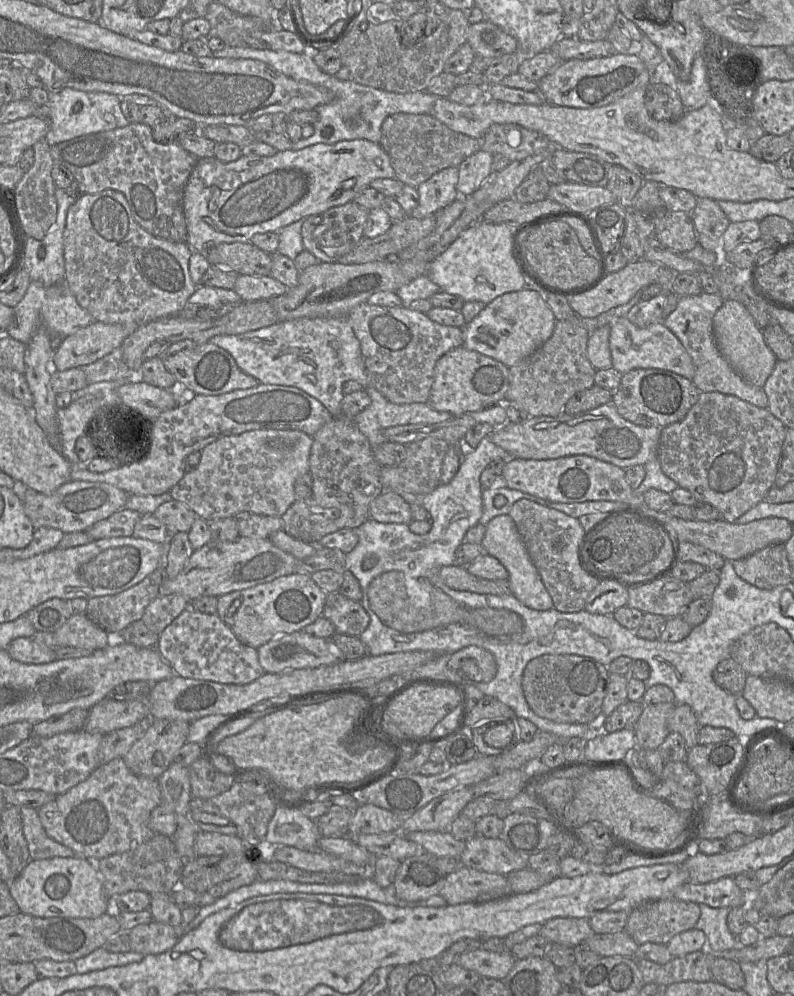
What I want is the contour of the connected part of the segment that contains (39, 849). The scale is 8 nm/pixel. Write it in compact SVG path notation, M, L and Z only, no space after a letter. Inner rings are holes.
M20 807L19 810L22 817L23 835L32 860L76 857L74 851L46 834L36 809Z

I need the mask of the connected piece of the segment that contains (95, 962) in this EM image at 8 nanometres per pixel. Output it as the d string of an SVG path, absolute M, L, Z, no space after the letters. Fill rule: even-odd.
M99 947L90 954L74 961L76 974L85 974L92 971L99 971L108 967L123 966L133 962L139 962L145 955L129 952L109 952L104 947Z

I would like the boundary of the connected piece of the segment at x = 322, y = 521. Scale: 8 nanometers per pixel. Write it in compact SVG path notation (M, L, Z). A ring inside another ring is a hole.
M365 389L344 395L341 402L341 415L333 417L313 436L309 456L309 474L312 477L312 494L308 498L297 498L281 516L283 530L290 536L310 544L318 544L327 534L343 528L356 529L369 520L369 505L382 493L380 480L381 466L375 460L371 445L354 422L355 417L371 403Z

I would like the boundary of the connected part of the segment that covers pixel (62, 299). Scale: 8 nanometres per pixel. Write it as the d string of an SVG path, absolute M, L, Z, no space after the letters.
M66 278L62 284L50 287L45 287L37 281L31 281L23 299L13 307L13 310L14 323L6 334L26 345L38 329L46 329L52 335L66 337L95 322L92 315L78 304Z

